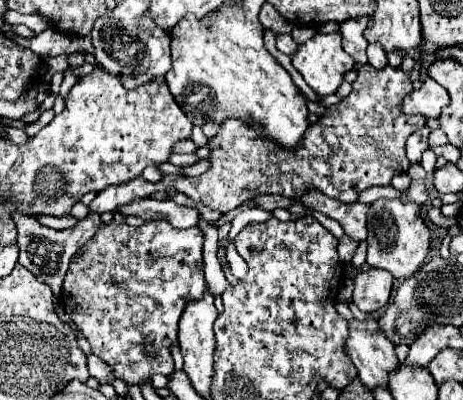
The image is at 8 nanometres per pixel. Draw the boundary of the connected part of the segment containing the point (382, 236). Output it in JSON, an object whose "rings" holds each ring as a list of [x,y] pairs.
{"rings":[[[377,199],[369,209],[369,235],[367,235],[367,263],[377,269],[389,271],[395,279],[405,279],[419,271],[431,247],[431,231],[419,215],[419,205],[401,203],[399,199]]]}

